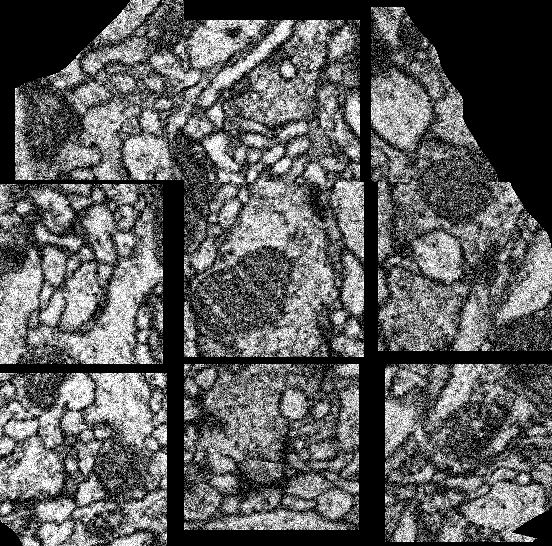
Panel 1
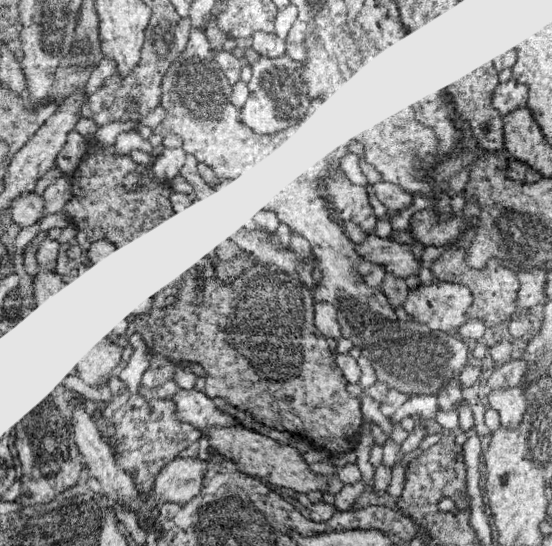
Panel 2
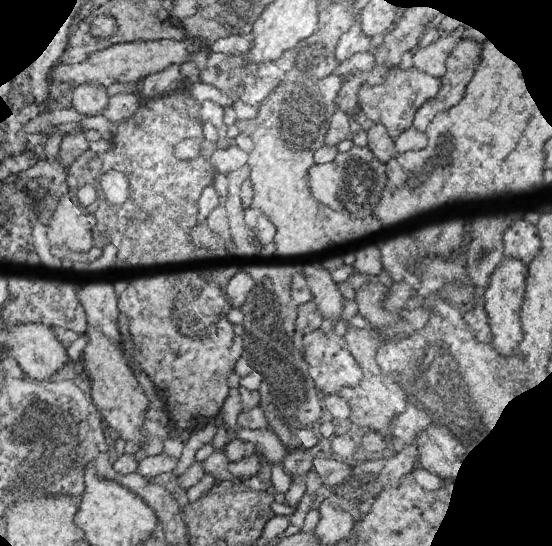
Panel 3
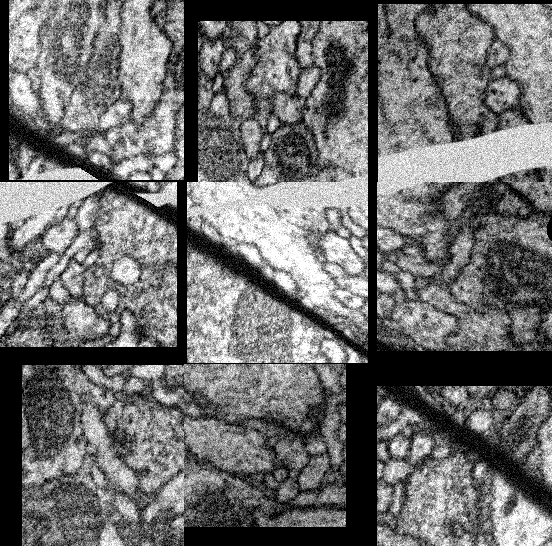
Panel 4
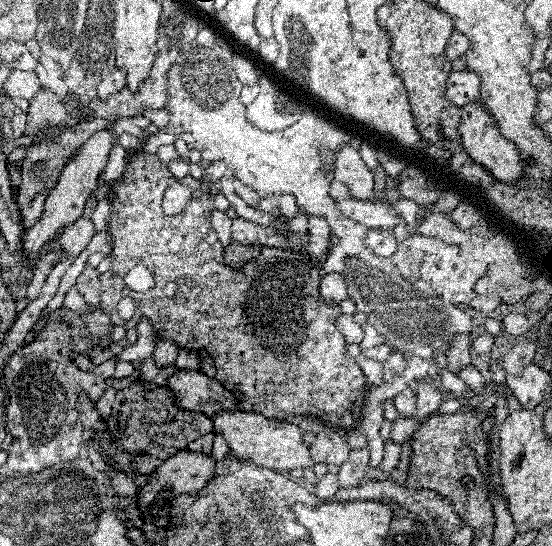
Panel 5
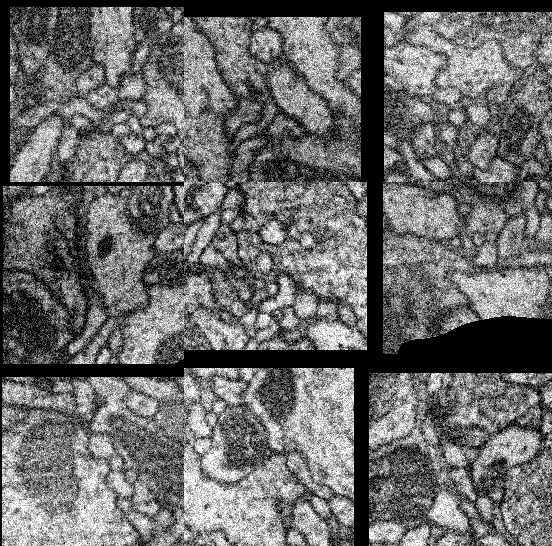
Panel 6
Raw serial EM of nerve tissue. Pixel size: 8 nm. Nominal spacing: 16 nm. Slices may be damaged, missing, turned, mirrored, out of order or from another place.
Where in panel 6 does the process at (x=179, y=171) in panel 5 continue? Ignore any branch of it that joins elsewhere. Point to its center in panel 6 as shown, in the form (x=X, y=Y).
(x=135, y=145)

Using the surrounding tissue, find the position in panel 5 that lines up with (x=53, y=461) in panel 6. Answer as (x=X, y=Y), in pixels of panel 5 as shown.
(x=283, y=304)

